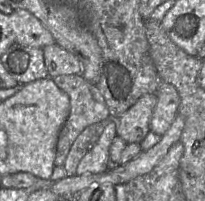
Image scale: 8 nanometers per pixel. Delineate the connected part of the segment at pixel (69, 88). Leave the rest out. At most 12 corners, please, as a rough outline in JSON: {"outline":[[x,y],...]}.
{"outline":[[81,74],[53,81],[70,99],[55,166],[63,167],[79,134],[109,119],[99,89]]}

